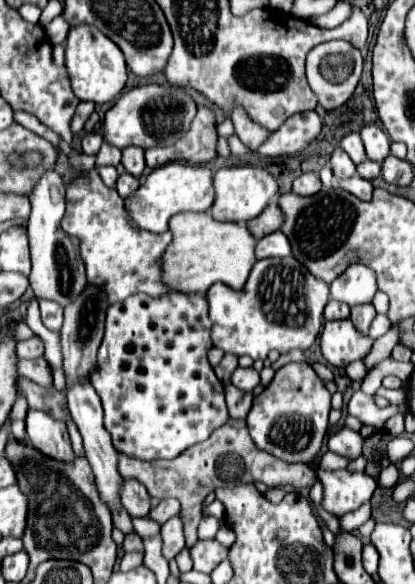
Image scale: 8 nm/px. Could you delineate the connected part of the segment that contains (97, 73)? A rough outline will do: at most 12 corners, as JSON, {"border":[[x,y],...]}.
{"border":[[95,26],[69,30],[65,64],[79,100],[111,102],[125,56]]}

